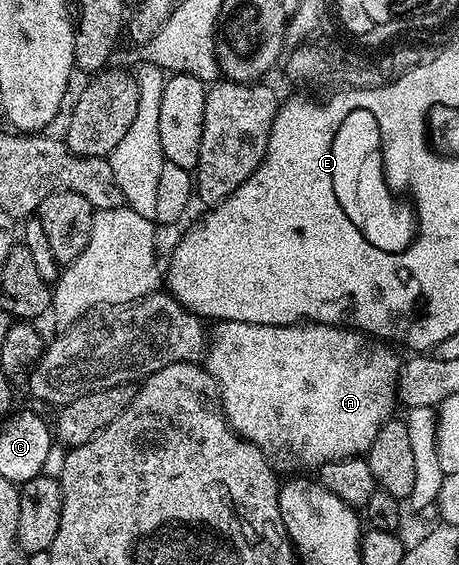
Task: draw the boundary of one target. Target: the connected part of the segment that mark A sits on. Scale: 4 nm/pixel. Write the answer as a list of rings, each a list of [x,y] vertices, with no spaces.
[[[219,321],[213,327],[215,329],[212,329],[212,336],[209,338],[208,348],[204,354],[204,368],[214,378],[220,397],[222,393],[221,408],[225,412],[226,421],[241,437],[251,441],[275,470],[283,474],[286,472],[286,475],[294,475],[299,471],[317,471],[321,465],[329,461],[369,453],[376,439],[376,431],[380,431],[384,422],[395,416],[394,405],[396,406],[400,360],[398,361],[397,355],[390,350],[393,348],[381,339],[375,339],[368,333],[359,333],[356,329],[348,329],[341,325],[319,325],[317,321],[296,325],[257,325],[243,321]]]

